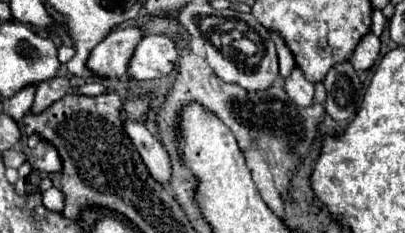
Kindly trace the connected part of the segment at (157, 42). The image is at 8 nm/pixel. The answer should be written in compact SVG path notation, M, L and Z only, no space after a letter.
M144 36L128 62L128 76L134 80L162 78L174 70L178 50L168 36Z

